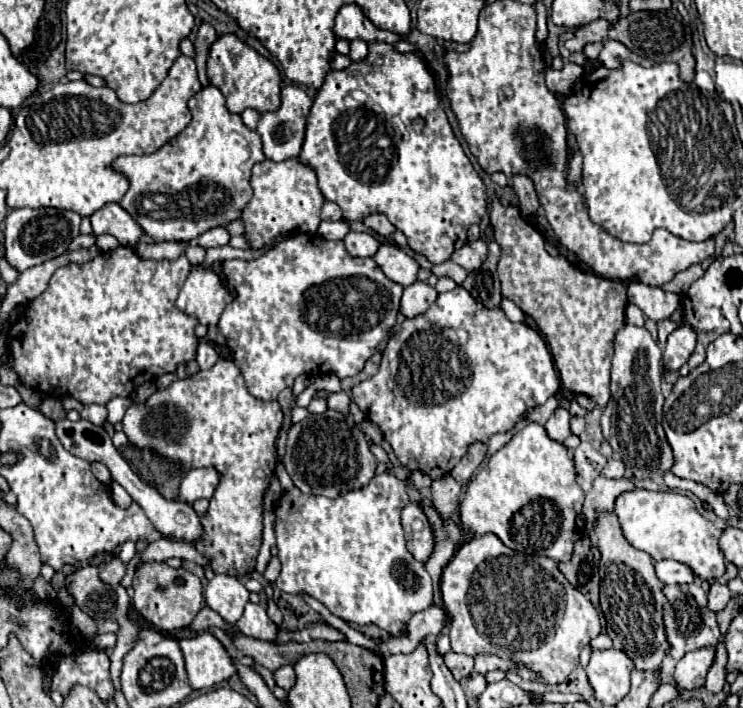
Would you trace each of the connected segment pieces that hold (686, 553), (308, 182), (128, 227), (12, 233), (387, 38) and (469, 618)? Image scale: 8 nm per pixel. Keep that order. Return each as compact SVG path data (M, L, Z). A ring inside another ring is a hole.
M631 490L631 492L623 492L617 500L615 500L615 514L619 518L619 524L623 528L623 534L627 538L627 542L637 548L647 552L655 562L671 558L671 560L681 560L685 564L691 566L691 570L695 572L695 576L699 576L701 580L715 580L719 576L723 576L725 572L725 556L721 556L719 550L719 536L721 530L709 522L707 518L703 518L697 510L695 504L677 492L649 492L649 490Z
M299 158L283 160L281 164L273 160L263 160L253 166L251 176L253 198L247 208L241 212L241 222L245 226L245 238L251 248L261 248L271 244L275 236L299 230L299 232L315 232L321 218L321 206L325 202L319 186L317 174L311 166L303 164Z
M105 204L97 212L93 212L89 220L97 236L111 234L127 248L135 248L143 234L141 228L137 228L137 222L119 204Z
M19 208L11 210L5 222L7 222L5 228L7 260L11 266L23 272L27 268L33 268L37 264L43 264L45 260L63 254L69 248L69 242L79 236L81 216L77 212L67 212L57 208Z
M343 4L335 16L335 26L333 32L337 38L345 38L345 40L377 40L377 42L389 42L395 44L401 40L399 34L389 32L389 30L381 30L377 28L363 12L363 8L359 4Z
M495 534L475 536L455 552L451 562L443 570L441 594L443 608L451 618L449 638L453 652L469 656L487 652L501 656L503 660L511 660L533 670L545 684L565 682L567 676L579 666L581 648L585 648L601 630L597 610L575 586L565 580L555 560L533 556L533 562L527 562L525 554L507 548Z

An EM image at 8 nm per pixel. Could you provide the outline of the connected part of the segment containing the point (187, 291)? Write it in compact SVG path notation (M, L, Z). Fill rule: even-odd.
M193 266L185 284L179 290L175 306L199 320L199 324L211 326L219 322L225 306L233 300L221 276L217 276L211 268L203 270L201 266Z

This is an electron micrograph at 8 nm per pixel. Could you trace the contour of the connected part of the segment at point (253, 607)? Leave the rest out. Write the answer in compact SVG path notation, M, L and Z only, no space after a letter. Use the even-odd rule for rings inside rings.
M249 602L245 606L243 616L237 620L237 628L241 630L241 634L249 636L249 638L257 638L257 640L265 640L265 642L273 642L277 636L277 624L271 622L271 618L265 612L263 604L253 604Z

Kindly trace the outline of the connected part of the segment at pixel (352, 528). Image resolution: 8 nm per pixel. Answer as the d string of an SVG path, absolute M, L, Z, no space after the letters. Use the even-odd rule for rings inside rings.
M379 474L373 476L371 482L361 488L361 490L353 490L347 492L339 498L325 498L325 496L305 496L299 488L293 488L289 492L285 492L279 500L279 506L275 510L277 522L275 522L275 534L277 534L277 550L279 550L279 560L281 560L281 574L275 580L275 586L281 588L283 592L289 594L303 594L307 592L309 596L317 598L319 602L323 602L335 616L347 620L347 622L355 622L355 624L375 624L387 632L393 632L397 636L397 632L401 632L401 628L405 628L405 620L409 620L409 616L413 616L415 612L421 612L425 608L429 608L433 604L433 586L431 586L431 578L425 570L425 566L413 558L413 554L407 550L405 546L405 534L401 528L401 510L409 504L409 496L405 492L405 482L397 480L393 474Z

